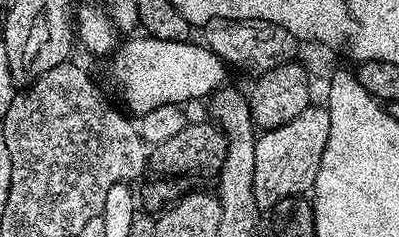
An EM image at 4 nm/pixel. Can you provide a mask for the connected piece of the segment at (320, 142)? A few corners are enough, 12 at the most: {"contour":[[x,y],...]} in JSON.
{"contour":[[307,106],[253,144],[260,205],[310,192],[331,112]]}

